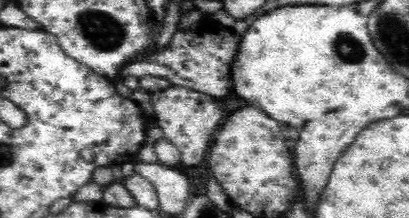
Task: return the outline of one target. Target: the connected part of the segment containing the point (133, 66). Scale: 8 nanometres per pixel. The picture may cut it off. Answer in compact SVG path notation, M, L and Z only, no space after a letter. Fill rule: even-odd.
M200 20L192 29L178 29L169 44L160 52L151 52L145 60L132 62L119 70L122 78L132 75L141 78L152 74L154 77L166 78L174 86L193 89L207 93L219 102L230 94L228 67L235 62L241 36L221 24L208 24Z

